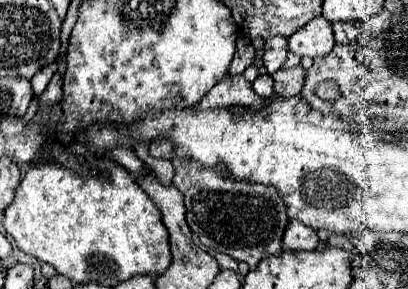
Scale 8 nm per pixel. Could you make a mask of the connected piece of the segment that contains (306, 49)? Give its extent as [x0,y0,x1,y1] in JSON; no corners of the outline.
[288,16,334,58]

